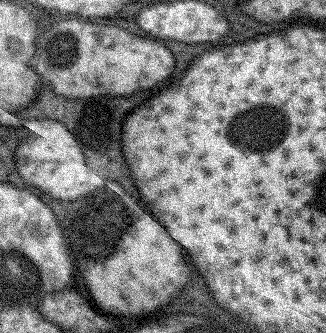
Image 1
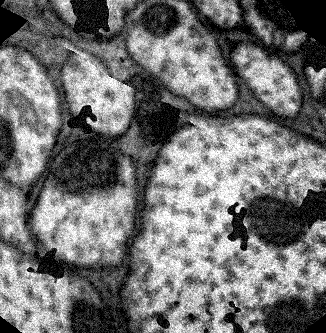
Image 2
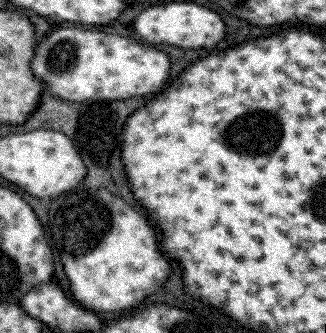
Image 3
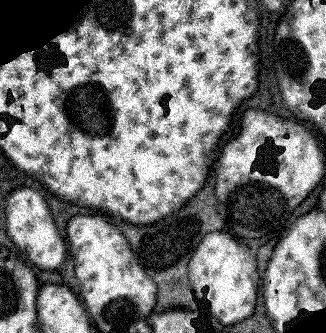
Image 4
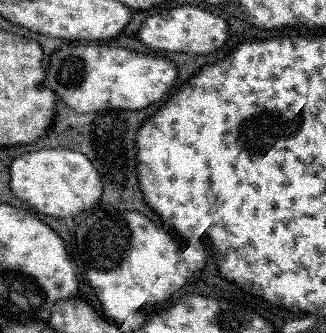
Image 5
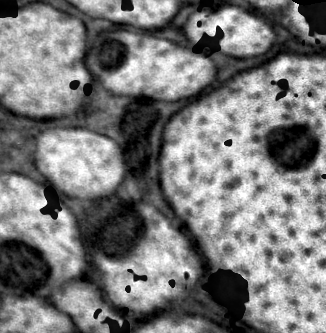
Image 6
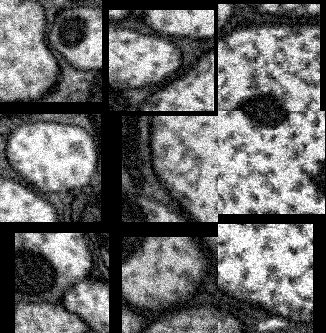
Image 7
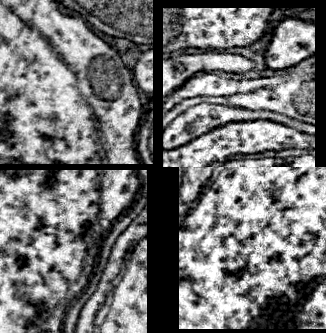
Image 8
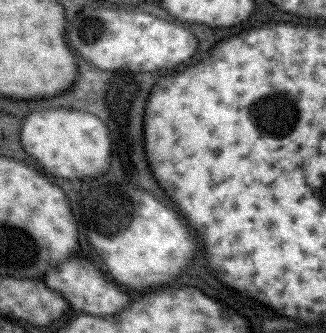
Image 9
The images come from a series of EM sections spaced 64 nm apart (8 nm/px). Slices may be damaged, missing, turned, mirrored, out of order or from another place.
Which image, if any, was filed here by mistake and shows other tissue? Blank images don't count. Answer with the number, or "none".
8

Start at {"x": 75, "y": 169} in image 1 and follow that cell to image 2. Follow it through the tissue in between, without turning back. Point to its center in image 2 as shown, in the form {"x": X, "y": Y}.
{"x": 100, "y": 97}

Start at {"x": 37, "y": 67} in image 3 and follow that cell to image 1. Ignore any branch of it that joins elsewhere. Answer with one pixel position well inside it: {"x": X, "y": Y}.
{"x": 79, "y": 60}

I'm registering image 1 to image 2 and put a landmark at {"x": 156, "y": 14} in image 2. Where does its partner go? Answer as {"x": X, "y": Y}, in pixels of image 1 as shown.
{"x": 59, "y": 48}

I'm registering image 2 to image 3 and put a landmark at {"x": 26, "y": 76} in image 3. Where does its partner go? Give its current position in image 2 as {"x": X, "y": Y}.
{"x": 122, "y": 12}

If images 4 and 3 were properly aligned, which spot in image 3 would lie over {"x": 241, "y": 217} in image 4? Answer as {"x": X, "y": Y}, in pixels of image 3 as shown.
{"x": 86, "y": 208}

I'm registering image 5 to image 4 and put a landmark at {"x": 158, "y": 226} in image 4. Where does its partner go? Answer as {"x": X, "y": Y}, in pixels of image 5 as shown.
{"x": 128, "y": 143}

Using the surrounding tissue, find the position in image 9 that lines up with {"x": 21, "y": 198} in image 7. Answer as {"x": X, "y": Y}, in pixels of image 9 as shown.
{"x": 31, "y": 182}

